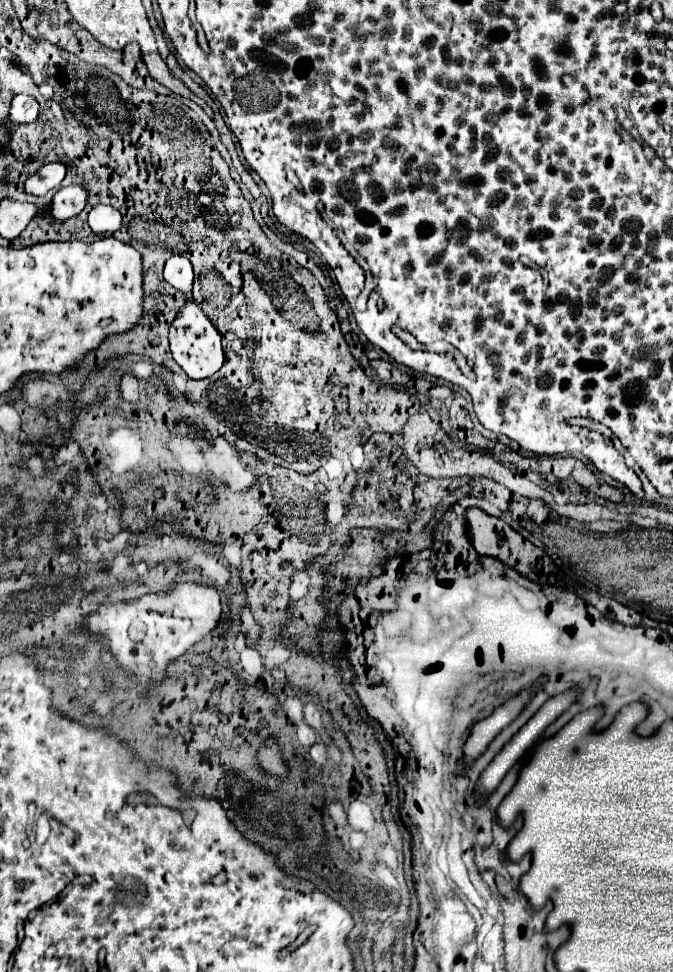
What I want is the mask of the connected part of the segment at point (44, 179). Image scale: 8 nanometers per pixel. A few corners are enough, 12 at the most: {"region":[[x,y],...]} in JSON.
{"region":[[48,163],[26,179],[36,197],[60,187],[66,167]]}

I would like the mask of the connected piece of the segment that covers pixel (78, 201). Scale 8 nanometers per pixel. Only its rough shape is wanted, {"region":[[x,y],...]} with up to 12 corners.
{"region":[[62,187],[52,199],[56,220],[78,215],[86,205],[86,191]]}

